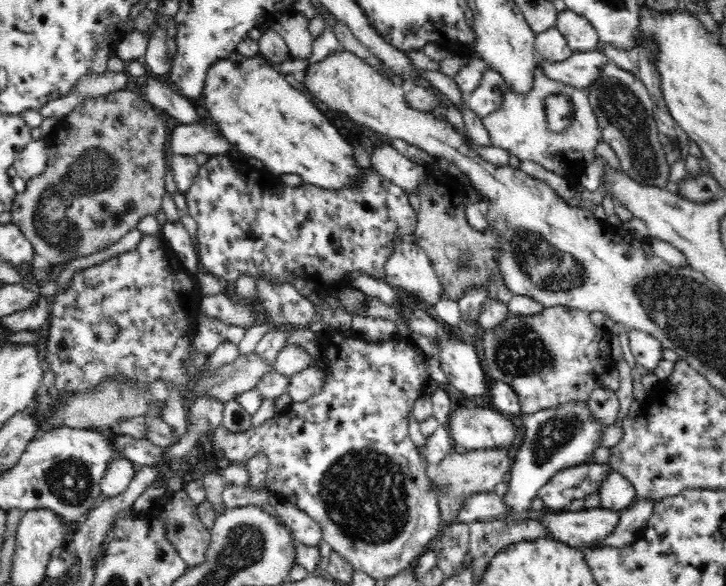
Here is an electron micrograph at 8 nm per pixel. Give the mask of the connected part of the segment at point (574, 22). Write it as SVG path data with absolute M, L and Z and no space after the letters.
M566 10L558 14L556 29L564 35L570 49L575 53L597 51L599 36L586 18Z

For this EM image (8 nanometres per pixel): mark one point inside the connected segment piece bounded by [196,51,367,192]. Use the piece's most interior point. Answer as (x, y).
(255, 108)

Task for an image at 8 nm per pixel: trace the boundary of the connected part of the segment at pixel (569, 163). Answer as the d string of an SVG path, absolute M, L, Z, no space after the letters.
M540 67L534 68L532 73L534 80L530 90L516 92L507 86L502 104L482 118L490 135L490 146L506 148L520 161L536 162L575 186L588 164L598 156L596 146L602 136L598 117L594 115L587 89L552 80Z

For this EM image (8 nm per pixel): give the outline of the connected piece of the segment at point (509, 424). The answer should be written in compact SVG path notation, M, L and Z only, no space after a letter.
M459 406L451 414L448 429L454 444L468 451L506 449L520 442L518 428L504 413L493 409Z

